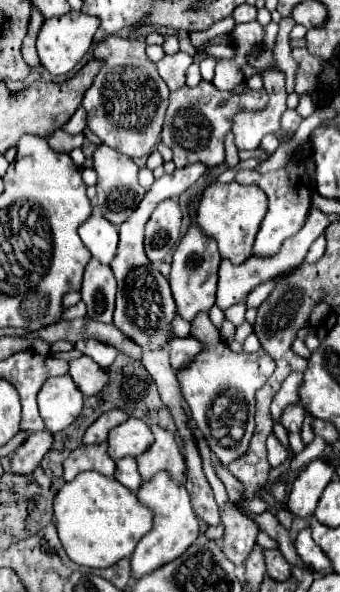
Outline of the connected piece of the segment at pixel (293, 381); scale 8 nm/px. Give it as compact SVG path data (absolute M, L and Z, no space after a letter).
M294 371L282 383L280 391L276 393L276 397L272 401L272 419L274 419L274 423L280 423L282 409L286 409L286 405L298 403L298 385L302 385L302 377L304 375L300 371Z

